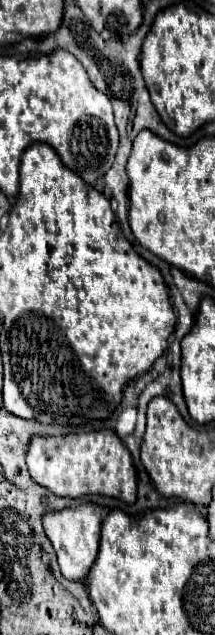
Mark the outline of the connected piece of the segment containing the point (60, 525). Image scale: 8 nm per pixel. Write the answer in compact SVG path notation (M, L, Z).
M83 504L77 508L65 508L59 512L45 514L43 526L55 548L61 574L67 580L85 580L91 566L95 564L101 540L101 520L103 520L103 510L97 504Z

